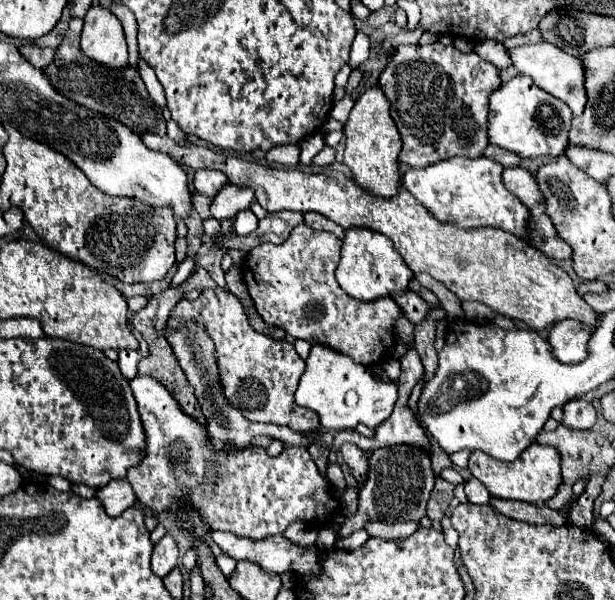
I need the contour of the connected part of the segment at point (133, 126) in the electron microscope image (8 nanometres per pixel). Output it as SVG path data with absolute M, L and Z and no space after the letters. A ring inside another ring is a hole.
M73 17L61 47L57 49L57 57L55 57L53 65L47 65L43 69L49 75L49 79L53 81L53 87L61 95L69 97L71 101L77 101L79 105L85 105L87 109L93 109L97 113L117 119L119 123L123 123L137 135L143 135L147 131L165 135L165 119L161 115L161 109L151 101L139 73L129 65L123 69L111 69L111 67L105 67L105 65L85 57L79 47L81 31L83 31L83 19Z

